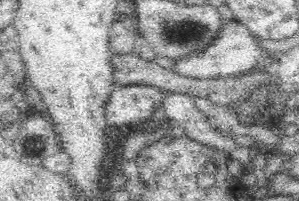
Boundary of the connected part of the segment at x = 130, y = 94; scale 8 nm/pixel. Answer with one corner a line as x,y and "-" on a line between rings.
144,84
117,87
112,92
111,98
107,100
107,106
105,106
107,123
111,127
125,127
127,125
133,126
141,122
146,122
146,120
153,117
155,108
157,106
161,107
161,102
163,102
166,93
169,92

